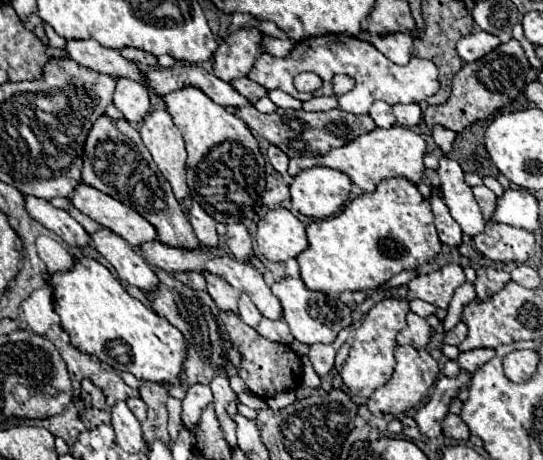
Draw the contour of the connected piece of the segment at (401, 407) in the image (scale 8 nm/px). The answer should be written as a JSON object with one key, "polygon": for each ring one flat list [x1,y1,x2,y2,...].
{"polygon":[[411,345,397,347,397,367,393,371,393,377,383,387,371,393,367,401,367,409,371,413,391,413,391,415,401,415,413,409,423,399,427,399,429,387,435,383,437,373,439,373,439,365,425,349,413,349]]}

